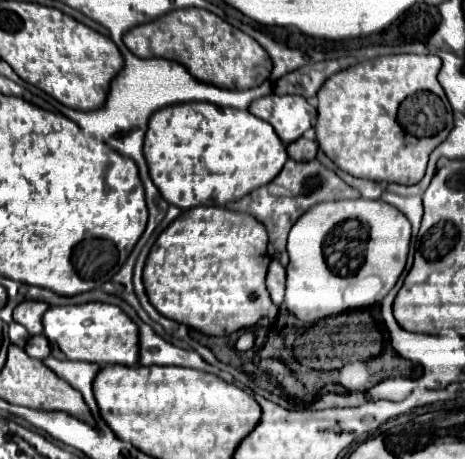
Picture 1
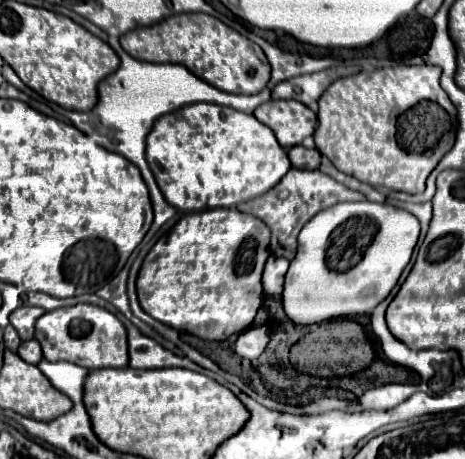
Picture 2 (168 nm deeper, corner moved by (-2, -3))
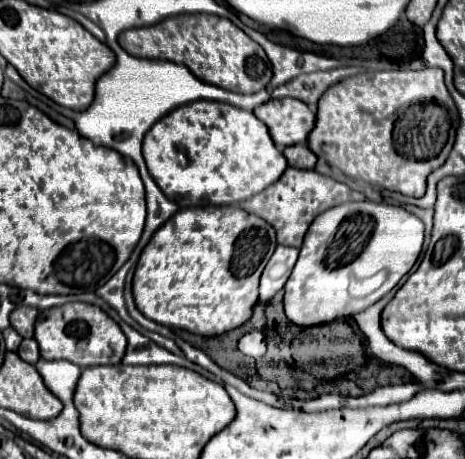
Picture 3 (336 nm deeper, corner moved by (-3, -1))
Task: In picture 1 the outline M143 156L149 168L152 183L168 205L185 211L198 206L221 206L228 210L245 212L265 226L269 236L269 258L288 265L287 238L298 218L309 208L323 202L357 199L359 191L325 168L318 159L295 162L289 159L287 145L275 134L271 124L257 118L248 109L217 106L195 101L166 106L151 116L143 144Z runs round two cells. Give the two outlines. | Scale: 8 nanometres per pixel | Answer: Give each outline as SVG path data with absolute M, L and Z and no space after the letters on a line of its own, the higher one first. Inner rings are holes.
M195 101L166 106L151 116L143 144L143 156L152 183L168 205L185 211L198 206L221 206L269 184L282 171L289 159L287 145L275 134L271 124L257 118L248 109L217 106Z
M288 159L284 163L282 171L273 178L272 182L257 188L246 196L225 205L228 210L245 212L257 218L265 226L269 236L267 252L269 258L280 262L282 266L288 265L287 238L298 218L302 217L309 208L323 202L342 199L357 199L361 197L359 191L346 185L346 182L335 174L334 171L325 168L318 159L309 162L295 162Z

